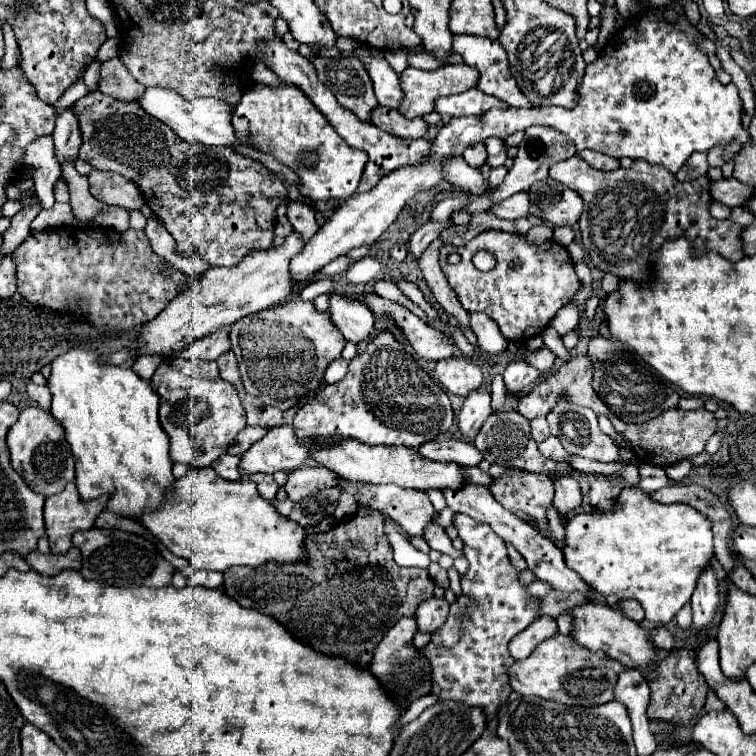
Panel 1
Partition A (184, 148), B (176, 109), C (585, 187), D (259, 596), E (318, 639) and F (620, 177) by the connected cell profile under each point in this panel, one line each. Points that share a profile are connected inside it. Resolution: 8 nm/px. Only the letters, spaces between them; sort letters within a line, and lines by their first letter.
A
B
C F
D E

